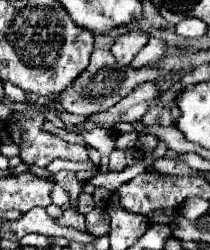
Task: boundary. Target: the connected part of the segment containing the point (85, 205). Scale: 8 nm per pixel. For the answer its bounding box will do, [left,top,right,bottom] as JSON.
[78,192,95,216]

